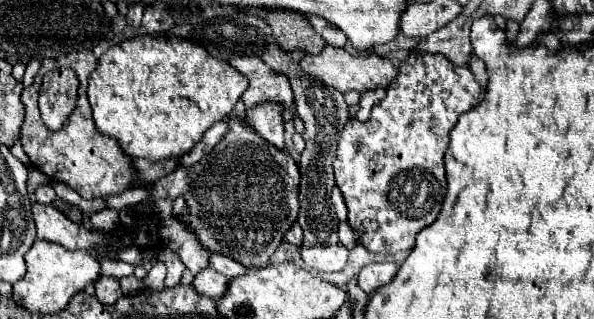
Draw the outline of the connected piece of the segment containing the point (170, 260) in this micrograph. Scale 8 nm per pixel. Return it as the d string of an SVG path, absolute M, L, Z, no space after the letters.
M165 247L165 249L161 249L161 253L157 255L163 263L165 263L165 267L167 267L167 277L165 277L165 287L175 287L175 285L179 285L179 281L181 281L181 275L183 275L183 269L185 269L185 265L183 265L183 261L179 259L179 255L173 251L173 249L169 249L169 247Z

